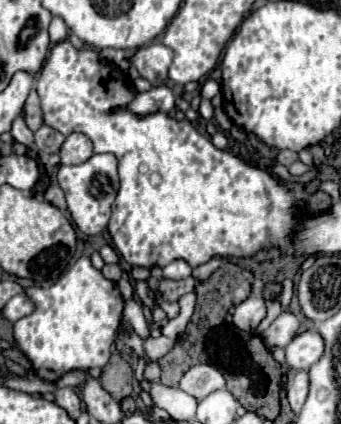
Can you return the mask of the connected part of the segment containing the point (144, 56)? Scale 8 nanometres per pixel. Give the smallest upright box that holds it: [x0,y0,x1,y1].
[128,42,174,86]

